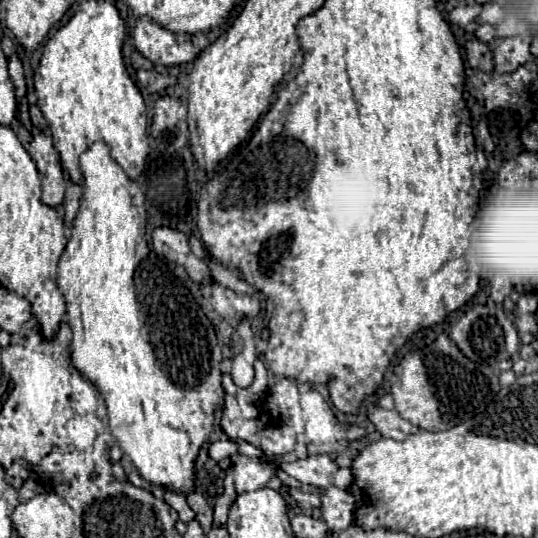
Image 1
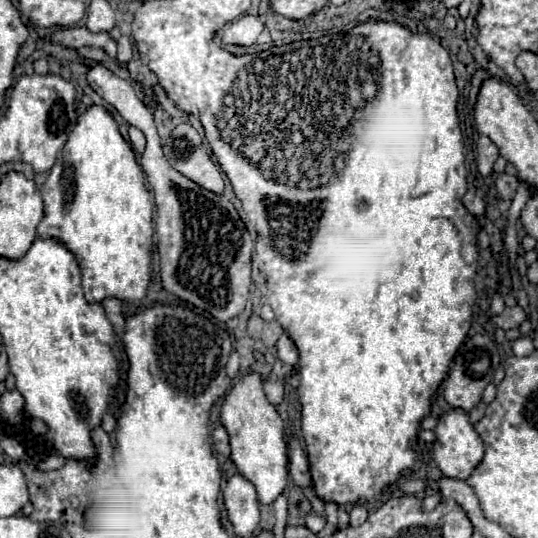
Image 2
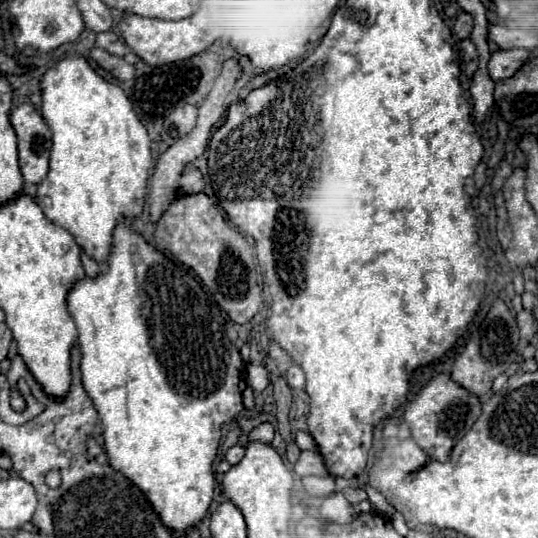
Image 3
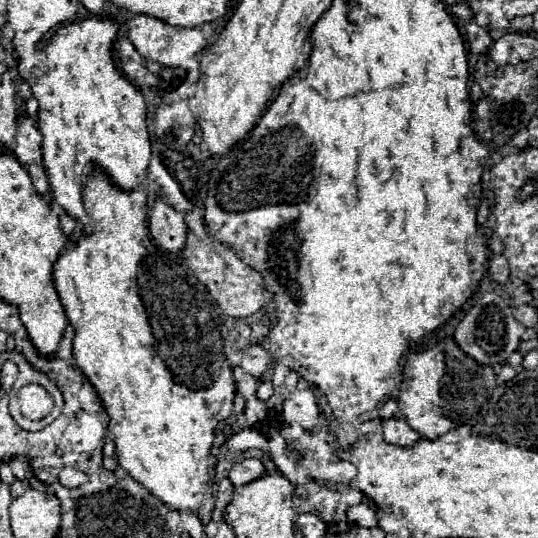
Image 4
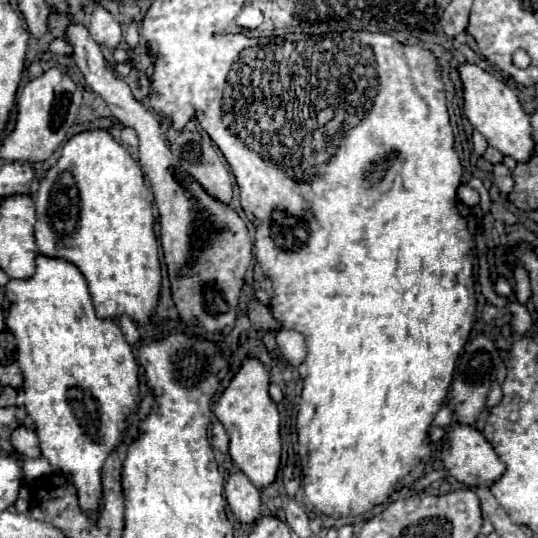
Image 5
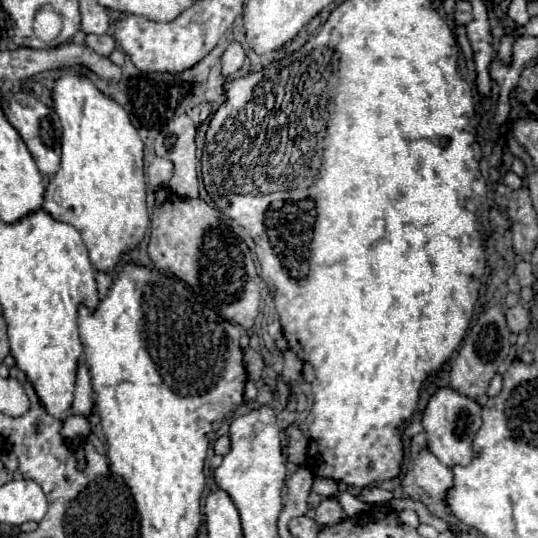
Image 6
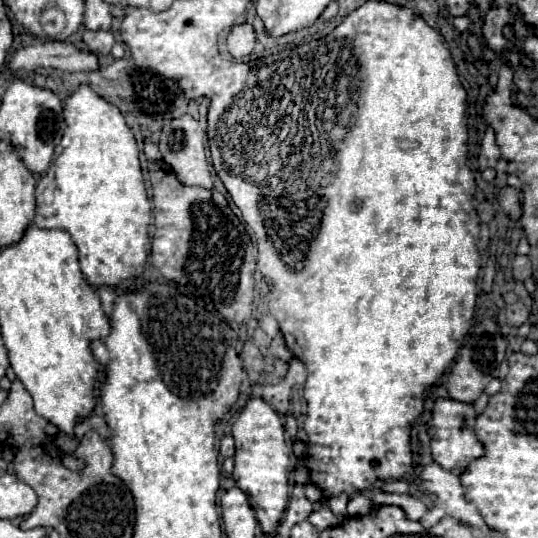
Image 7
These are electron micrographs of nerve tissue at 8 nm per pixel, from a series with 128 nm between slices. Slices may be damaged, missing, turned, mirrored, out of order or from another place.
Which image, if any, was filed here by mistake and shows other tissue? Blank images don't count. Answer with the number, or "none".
none

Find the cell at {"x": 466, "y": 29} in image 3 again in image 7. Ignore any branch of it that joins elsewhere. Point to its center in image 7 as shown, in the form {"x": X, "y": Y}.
{"x": 458, "y": 4}

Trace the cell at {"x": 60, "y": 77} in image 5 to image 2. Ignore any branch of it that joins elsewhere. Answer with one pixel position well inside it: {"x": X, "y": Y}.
{"x": 43, "y": 110}

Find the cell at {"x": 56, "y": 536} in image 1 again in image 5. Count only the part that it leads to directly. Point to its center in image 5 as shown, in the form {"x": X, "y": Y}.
{"x": 0, "y": 480}

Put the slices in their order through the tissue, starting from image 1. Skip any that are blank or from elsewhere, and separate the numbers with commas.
1, 4, 3, 6, 7, 2, 5

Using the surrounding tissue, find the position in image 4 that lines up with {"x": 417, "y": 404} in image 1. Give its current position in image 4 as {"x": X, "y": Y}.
{"x": 417, "y": 405}

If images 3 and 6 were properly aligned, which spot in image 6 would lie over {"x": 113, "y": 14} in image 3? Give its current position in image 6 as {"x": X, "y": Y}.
{"x": 109, "y": 15}

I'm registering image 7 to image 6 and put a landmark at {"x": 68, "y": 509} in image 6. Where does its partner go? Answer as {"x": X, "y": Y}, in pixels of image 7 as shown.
{"x": 68, "y": 507}

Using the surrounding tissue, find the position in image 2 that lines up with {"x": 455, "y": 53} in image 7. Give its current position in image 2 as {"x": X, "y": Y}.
{"x": 456, "y": 55}

